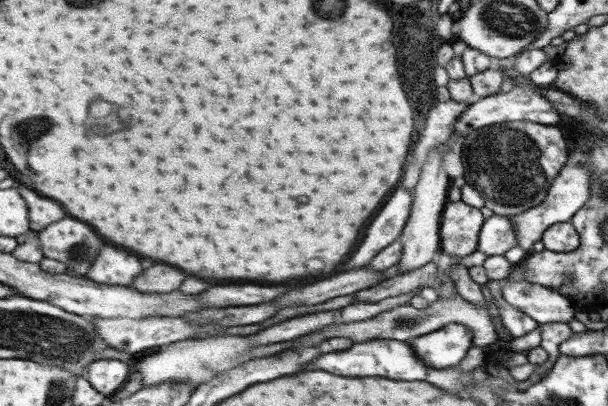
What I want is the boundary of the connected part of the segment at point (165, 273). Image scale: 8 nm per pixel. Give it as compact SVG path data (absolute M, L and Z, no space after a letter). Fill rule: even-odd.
M156 265L146 269L136 281L134 287L142 293L170 293L182 287L182 283L188 279L188 275L176 267L168 265Z

